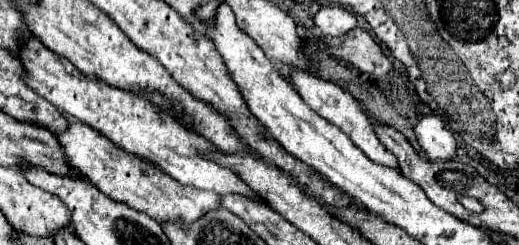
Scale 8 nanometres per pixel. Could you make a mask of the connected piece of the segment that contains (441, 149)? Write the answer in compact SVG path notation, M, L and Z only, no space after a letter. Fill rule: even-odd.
M424 116L420 118L416 130L418 144L426 152L430 162L450 160L456 154L456 140L446 130L444 122L438 116Z

